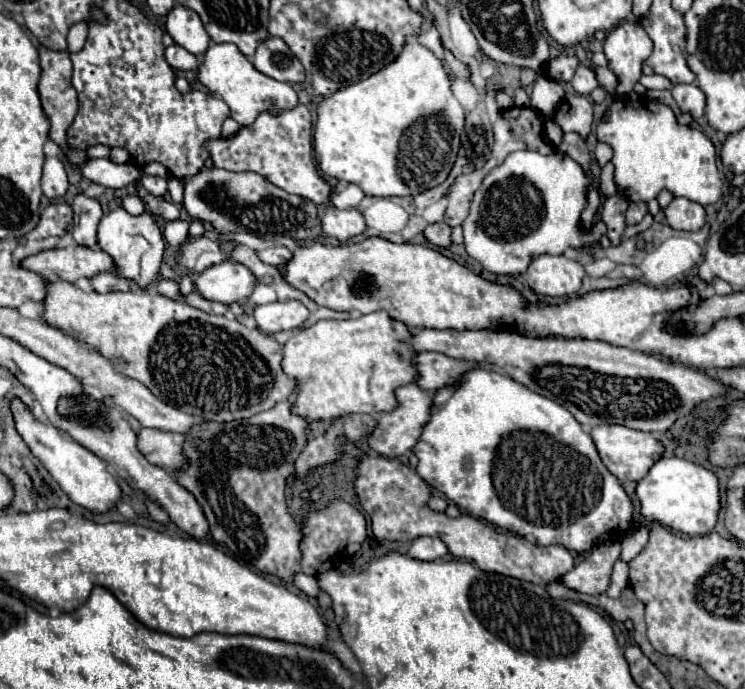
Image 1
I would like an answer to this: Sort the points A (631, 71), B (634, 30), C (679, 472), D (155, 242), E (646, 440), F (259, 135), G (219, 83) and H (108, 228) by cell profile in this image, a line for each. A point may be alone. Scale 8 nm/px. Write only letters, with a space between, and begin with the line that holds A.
A B
C
D H
E
F
G

